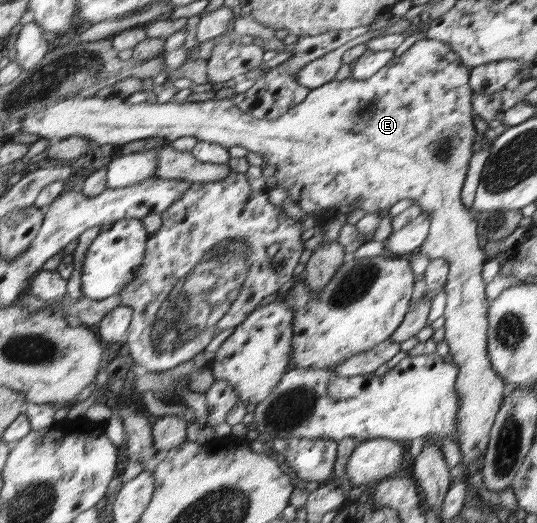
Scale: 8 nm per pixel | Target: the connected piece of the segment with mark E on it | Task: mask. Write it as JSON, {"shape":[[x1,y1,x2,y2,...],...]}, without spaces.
{"shape":[[422,39,416,41,408,50,397,57,393,57,390,63,382,68,376,75,368,80,355,80,351,77,338,82,333,79,331,82,324,84,316,89,311,89,311,92,304,98,303,102,300,102,297,106,294,106,292,110,288,110,288,113,284,116,280,116,278,120,256,120,249,114,242,112,242,109,238,109,231,100,228,100,222,95,215,99,208,99,204,102,174,102,166,104,149,104,148,102,140,102,140,104,130,104,130,102,124,102,122,99,113,95,101,96,101,97,89,97,89,98,68,98,65,100,54,99,38,102,36,105,30,106,25,112,21,123,20,133,29,133,43,137,44,139,60,140,70,139,72,136,82,137,88,139,90,142,94,142,97,145,126,145,134,141,141,139,148,139,151,137,158,138,162,142,170,143,186,136,194,136,198,138,198,141,214,142,221,146,230,149,234,146,244,147,249,152,254,152,260,155,266,164,271,164,276,167,276,173,273,178,267,180,268,191,274,190,274,188,284,188,288,196,298,204,300,210,306,213,316,212,322,210,324,212,328,210,336,210,336,208,344,208,344,215,352,213,354,210,362,209,365,213,379,213,385,208,390,209,396,202,405,198,411,198,414,200,421,212,430,216,429,234,426,237,424,244,416,251,418,253,425,254,431,261,445,258,449,262,449,273,447,283,443,290,447,293,447,299,445,302,445,335,444,339,447,345,450,346,449,354,452,355,452,362,457,364,460,368,460,374,457,376,456,387,460,393,460,404,457,412,457,443,460,447,461,461,460,464,466,464,466,466,472,466,472,464,484,463,485,451,488,450,489,435,492,434,492,426,494,419,497,418,497,412,501,408,501,400,504,397,504,387,506,384,503,382,497,373,495,372,491,360,489,359,488,340,489,340,489,306,490,303,486,301,486,282,482,279,482,267,485,266,485,257,483,250,480,249,478,242,480,237,478,236,478,224,476,213,471,210,466,210,461,202,461,190,466,178,466,172,468,172,468,162,472,157,472,144,474,144,474,124,472,124,472,90,468,86,468,74,471,74,466,70,466,66,462,65,461,57,450,48,449,44,442,42,441,40,434,39]]}

